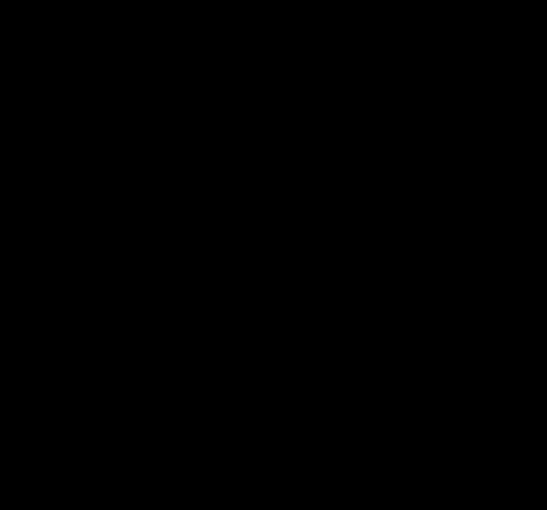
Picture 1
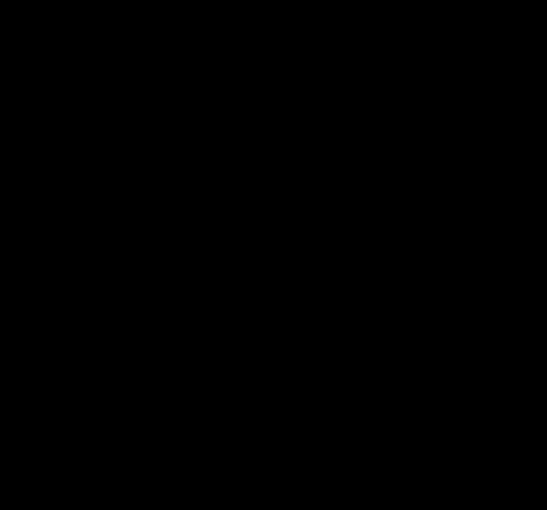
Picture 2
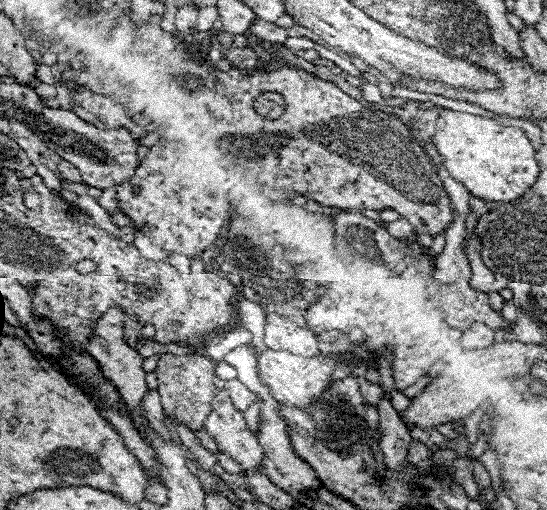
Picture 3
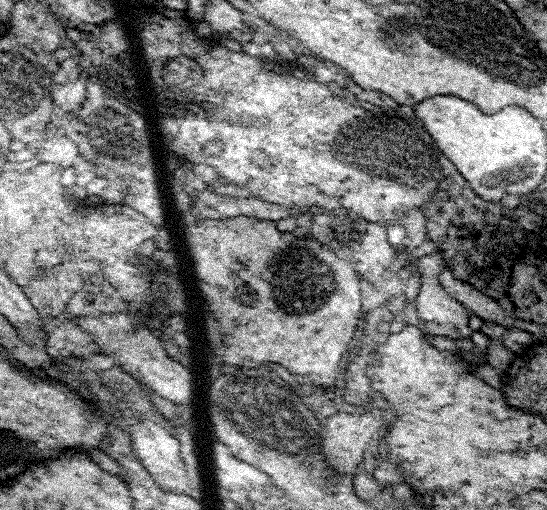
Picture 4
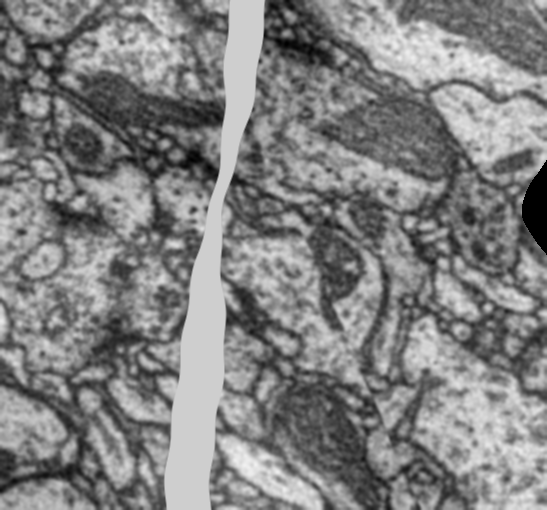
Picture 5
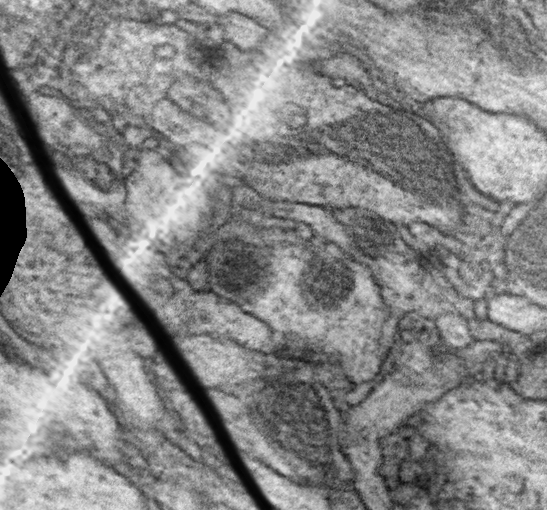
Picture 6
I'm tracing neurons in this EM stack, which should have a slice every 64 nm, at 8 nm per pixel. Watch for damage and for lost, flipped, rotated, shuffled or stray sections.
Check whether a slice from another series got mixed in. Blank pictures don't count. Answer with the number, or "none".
none

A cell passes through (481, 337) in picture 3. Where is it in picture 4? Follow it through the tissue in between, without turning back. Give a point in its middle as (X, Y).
(433, 304)

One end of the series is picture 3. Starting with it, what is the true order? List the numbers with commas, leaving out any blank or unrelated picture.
3, 6, 5, 4

